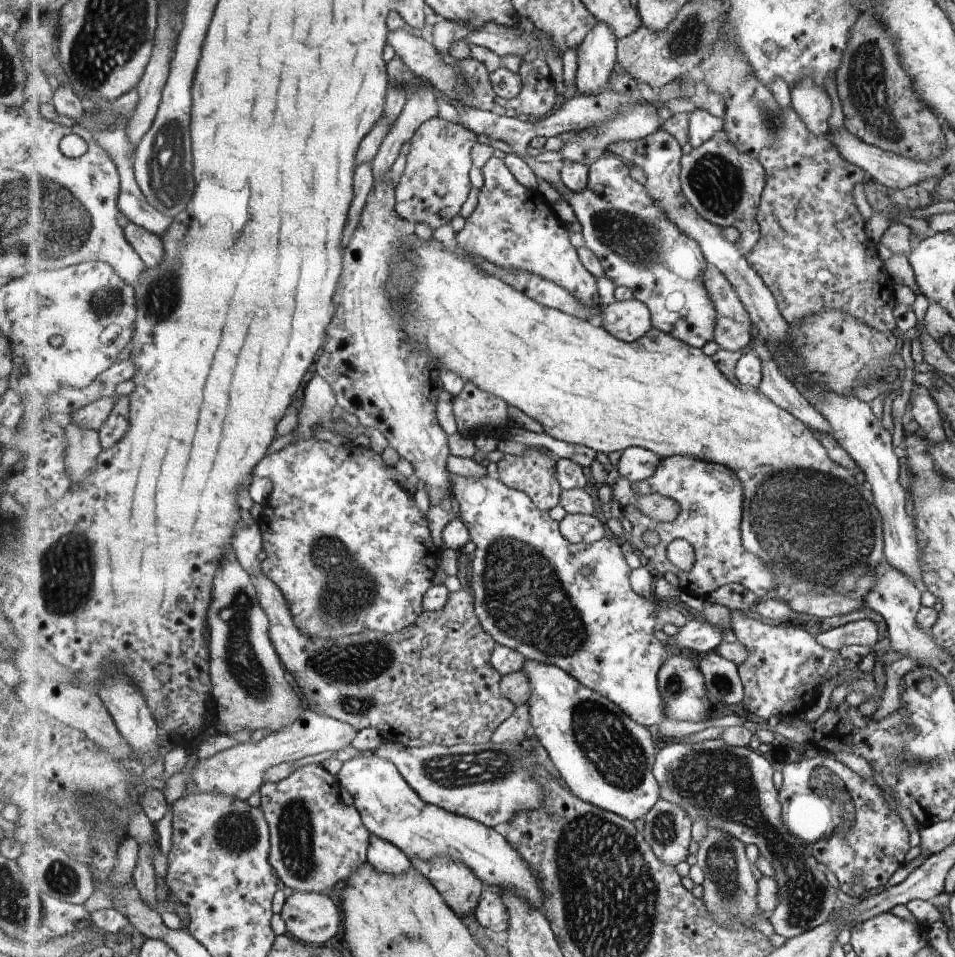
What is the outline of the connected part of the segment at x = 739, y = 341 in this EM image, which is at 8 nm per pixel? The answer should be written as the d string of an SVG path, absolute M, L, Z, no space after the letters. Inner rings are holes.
M713 266L706 272L705 284L717 309L714 340L719 348L731 352L749 350L752 318L735 287L722 271Z

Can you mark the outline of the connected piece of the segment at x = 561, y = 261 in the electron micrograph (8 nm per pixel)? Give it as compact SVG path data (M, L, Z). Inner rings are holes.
M492 156L481 168L481 172L484 184L480 188L477 208L465 220L464 228L457 235L460 247L469 255L491 261L503 269L527 271L539 275L565 287L565 290L578 298L580 304L583 303L586 307L595 306L600 298L597 279L581 262L578 248L571 244L569 229L557 217L547 200L542 195L537 194L536 191L523 186L502 158Z

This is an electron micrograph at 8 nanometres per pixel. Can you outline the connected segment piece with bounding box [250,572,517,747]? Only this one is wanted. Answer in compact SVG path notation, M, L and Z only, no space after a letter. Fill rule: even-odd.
M265 573L250 574L252 583L256 586L260 605L263 607L265 614L268 614L271 622L270 637L273 641L273 646L276 646L276 651L280 654L284 667L289 672L289 676L295 681L295 685L300 691L305 705L311 710L315 710L328 717L345 721L352 724L359 730L361 728L376 728L385 736L386 740L401 742L406 747L424 747L425 745L440 744L452 747L461 743L469 743L472 745L486 743L491 740L491 736L495 734L495 730L501 726L503 720L507 720L514 712L516 704L513 704L509 699L505 698L501 688L501 681L504 675L496 670L492 663L492 654L496 649L496 640L484 629L481 625L480 618L476 613L476 597L475 594L469 594L465 590L452 593L445 608L438 611L423 611L423 614L416 620L415 625L404 628L401 632L393 634L385 634L377 631L366 630L358 635L339 637L338 639L322 639L305 634L294 621L290 606L281 589L269 578Z

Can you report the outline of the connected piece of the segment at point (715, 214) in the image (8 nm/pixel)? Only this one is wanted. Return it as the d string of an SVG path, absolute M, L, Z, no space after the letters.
M721 130L714 133L707 142L704 142L700 147L692 149L688 155L682 158L680 177L685 196L703 218L720 227L733 226L739 230L739 233L743 236L739 246L741 246L741 250L745 250L745 256L747 256L761 238L758 212L762 194L768 181L764 166L758 159L751 157L750 154L738 151L730 141L728 132Z

